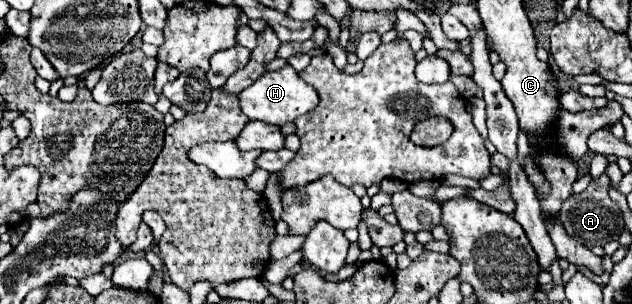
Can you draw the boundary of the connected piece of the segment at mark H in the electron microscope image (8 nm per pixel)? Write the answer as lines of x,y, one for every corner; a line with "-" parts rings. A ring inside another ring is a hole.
284,65
278,71
270,71
264,73
260,79
256,79
250,87
246,87
240,95
240,109
248,119
258,119
270,125
286,125
290,121
294,121
296,117
312,111
318,105
318,93
316,89
312,89
308,83
304,83
296,69
290,65

